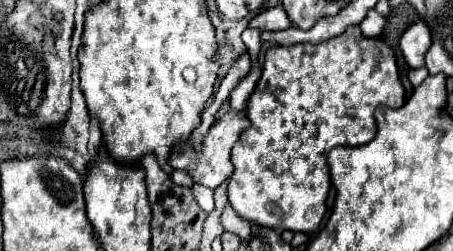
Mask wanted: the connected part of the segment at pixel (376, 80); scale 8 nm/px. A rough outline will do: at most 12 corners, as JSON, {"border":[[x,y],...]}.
{"border":[[359,27],[271,47],[233,145],[229,203],[315,233],[327,155],[405,105]]}

